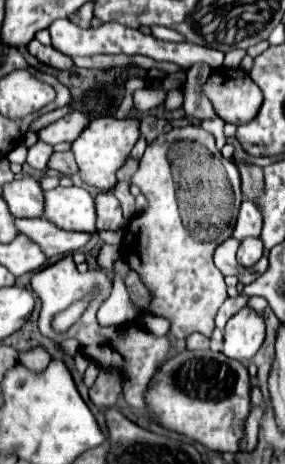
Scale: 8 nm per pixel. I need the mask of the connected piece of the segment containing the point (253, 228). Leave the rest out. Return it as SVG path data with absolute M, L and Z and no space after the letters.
M244 200L232 236L236 240L244 240L248 236L258 236L260 230L262 230L262 214L260 214L260 210L252 202Z

